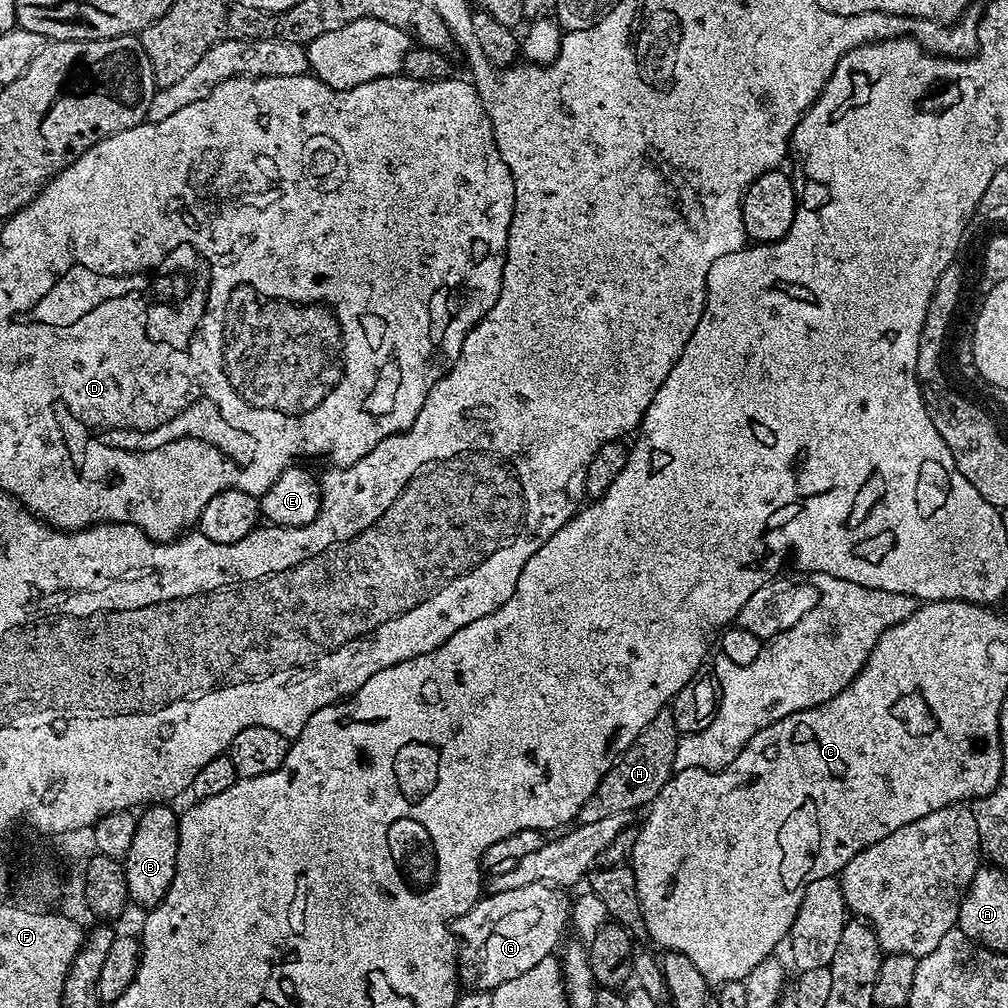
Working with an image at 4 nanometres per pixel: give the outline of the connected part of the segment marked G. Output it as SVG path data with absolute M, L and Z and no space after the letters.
M551 884L518 886L518 890L502 890L481 895L466 914L452 921L450 928L458 941L458 980L465 989L492 993L502 982L510 982L531 970L542 958L553 955L561 943L560 935L570 922L570 900L561 889Z

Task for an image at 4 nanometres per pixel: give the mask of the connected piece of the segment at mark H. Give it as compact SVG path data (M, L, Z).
M671 710L654 714L654 718L650 718L638 738L634 738L632 745L613 760L604 773L602 782L598 782L594 794L586 798L586 802L580 807L579 823L602 822L602 818L611 818L613 814L623 812L632 814L635 813L635 808L642 810L651 804L662 786L666 786L668 779L674 775L674 750L678 750L681 735Z

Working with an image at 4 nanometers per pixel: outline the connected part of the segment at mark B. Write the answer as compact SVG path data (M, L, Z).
M153 802L139 813L134 830L134 842L130 842L130 850L122 861L129 901L133 905L141 904L144 910L159 906L162 898L166 898L170 890L170 882L174 882L180 826L177 813L172 813L168 808L171 807L167 803Z

